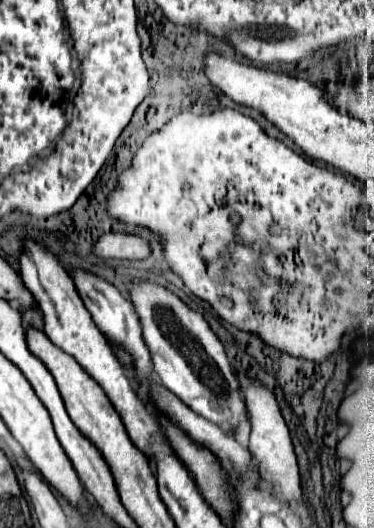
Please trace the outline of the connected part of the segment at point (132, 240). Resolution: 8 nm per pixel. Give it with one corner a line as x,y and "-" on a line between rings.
107,233
95,243
95,255
103,259
145,259
151,255
151,241
135,233

